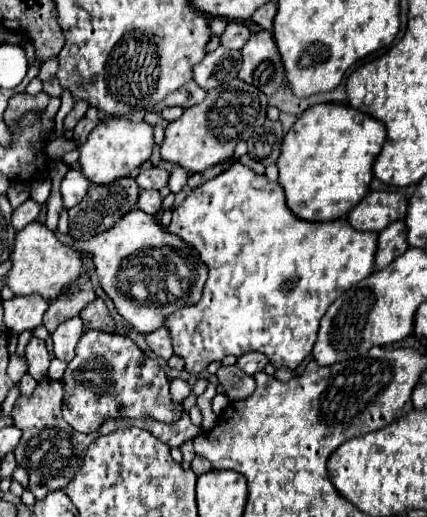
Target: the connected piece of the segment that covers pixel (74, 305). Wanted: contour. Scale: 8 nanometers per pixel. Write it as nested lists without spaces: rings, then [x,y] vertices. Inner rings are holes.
[[[83,271],[73,283],[63,287],[63,291],[49,303],[49,309],[43,315],[43,325],[49,333],[63,321],[77,317],[79,311],[95,299],[95,289],[89,281],[89,275]]]

